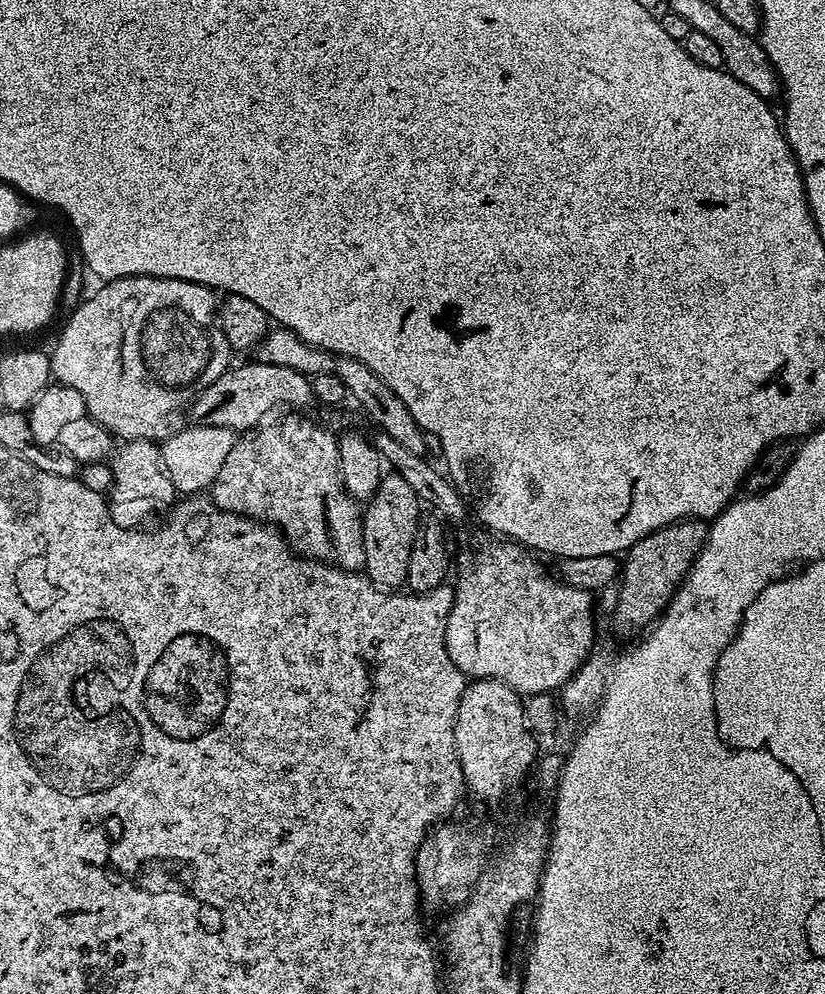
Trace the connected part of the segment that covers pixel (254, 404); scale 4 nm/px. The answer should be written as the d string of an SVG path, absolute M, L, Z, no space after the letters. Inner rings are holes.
M250 360L250 363L242 366L229 368L222 373L217 380L210 382L196 395L196 399L191 401L190 413L196 424L206 426L218 426L228 428L235 432L251 431L257 427L264 419L264 411L276 407L278 404L290 404L292 406L304 406L309 401L313 401L311 381L296 370L286 366L275 366L269 363L262 363L257 360Z

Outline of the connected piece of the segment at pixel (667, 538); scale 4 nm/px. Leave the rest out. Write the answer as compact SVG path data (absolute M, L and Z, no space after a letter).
M676 520L672 524L662 526L646 538L634 542L628 551L622 556L622 575L618 581L620 593L616 596L616 628L620 632L632 632L635 628L644 630L653 622L659 620L660 613L668 607L672 601L672 595L680 587L681 580L688 575L688 570L692 566L700 547L706 542L708 537L708 524L702 520Z

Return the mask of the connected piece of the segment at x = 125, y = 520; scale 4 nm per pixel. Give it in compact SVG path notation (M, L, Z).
M130 440L121 443L111 457L112 491L107 493L112 521L123 528L139 529L159 512L167 513L177 503L178 493L166 470L163 447L154 440Z

